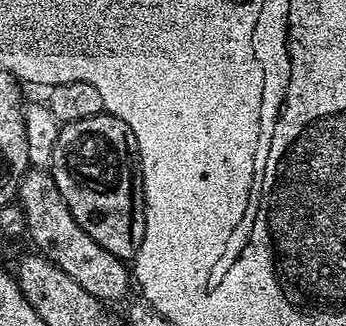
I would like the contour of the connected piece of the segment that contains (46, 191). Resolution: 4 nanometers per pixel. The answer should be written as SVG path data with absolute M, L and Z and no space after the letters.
M29 168L20 180L20 191L18 203L26 215L27 236L32 237L32 241L37 250L49 261L54 262L78 287L90 291L96 300L105 303L120 301L128 293L128 288L133 288L134 277L129 266L120 258L110 255L70 215L70 207L66 207L66 199L62 199L62 191L58 191L58 183L54 183L51 172L46 169Z

